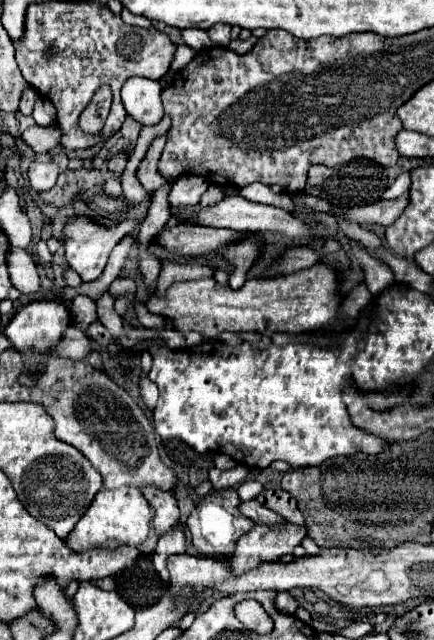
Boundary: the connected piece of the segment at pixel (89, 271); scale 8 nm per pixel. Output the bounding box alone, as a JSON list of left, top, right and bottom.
[64,216,136,282]

